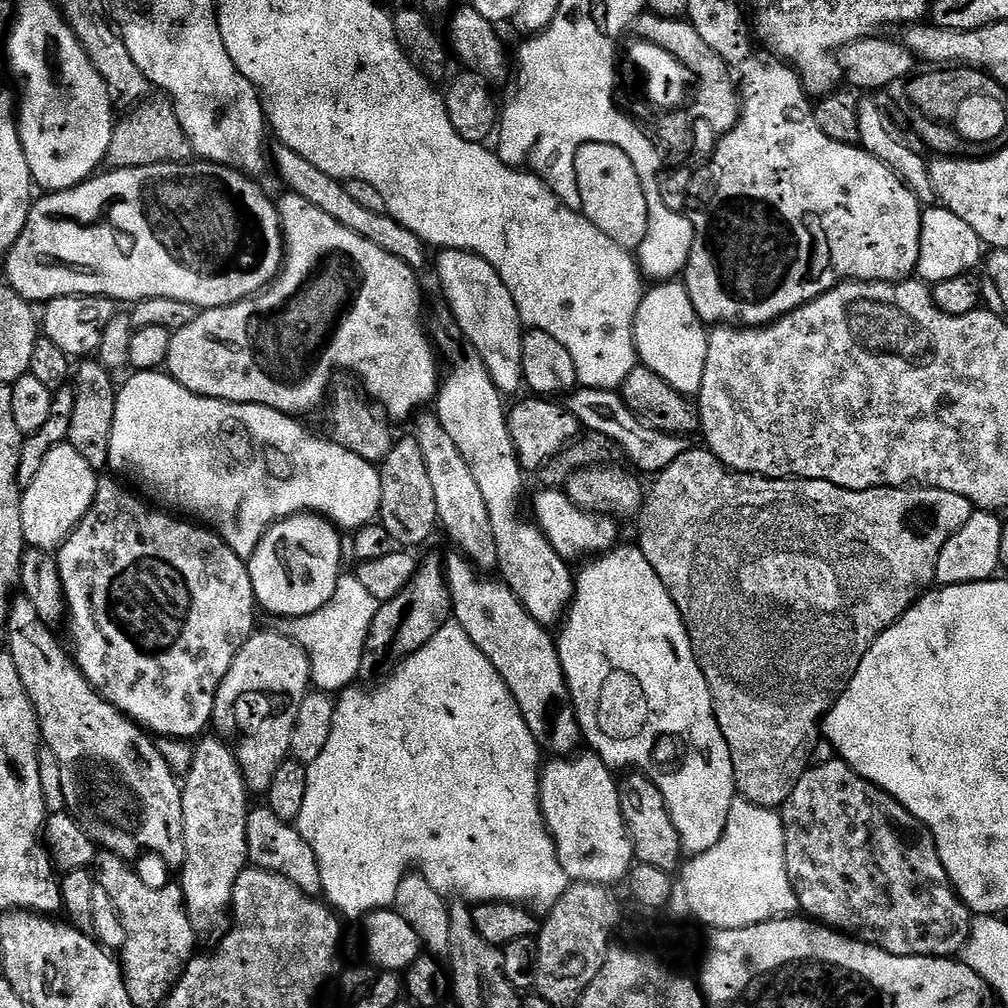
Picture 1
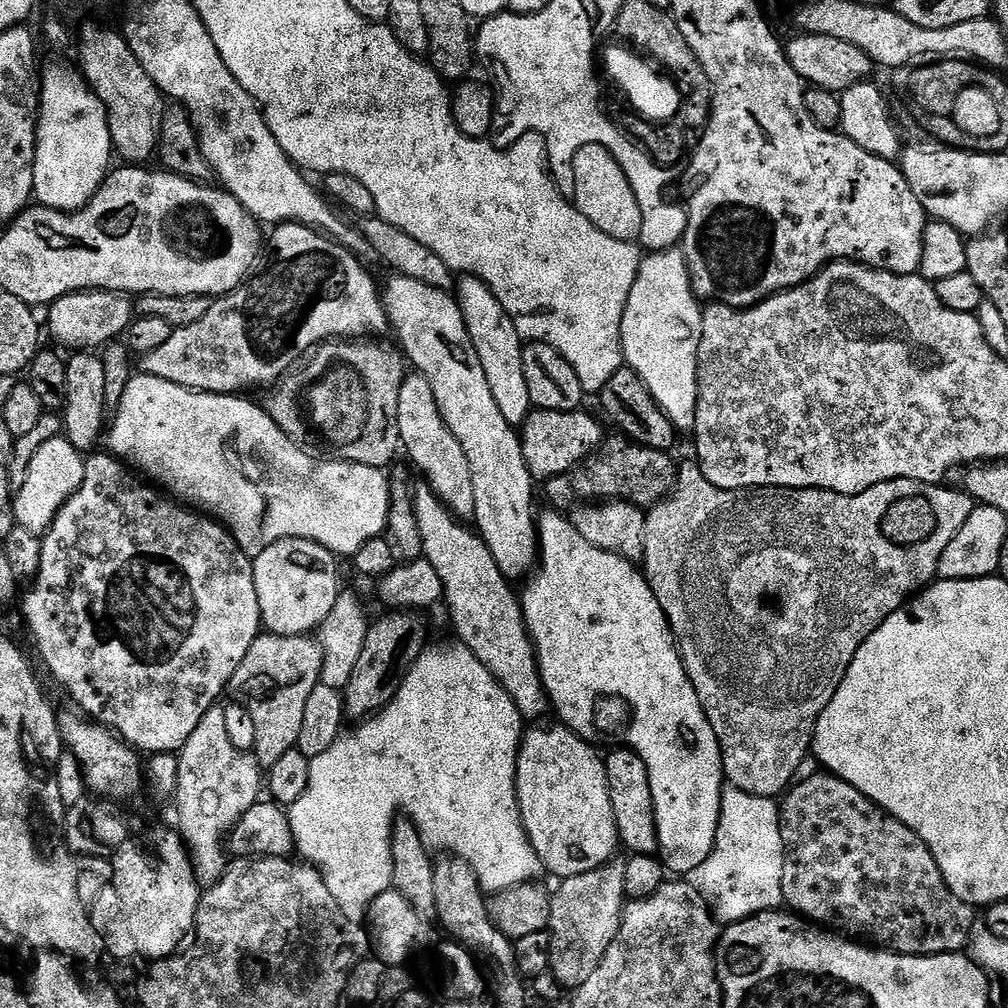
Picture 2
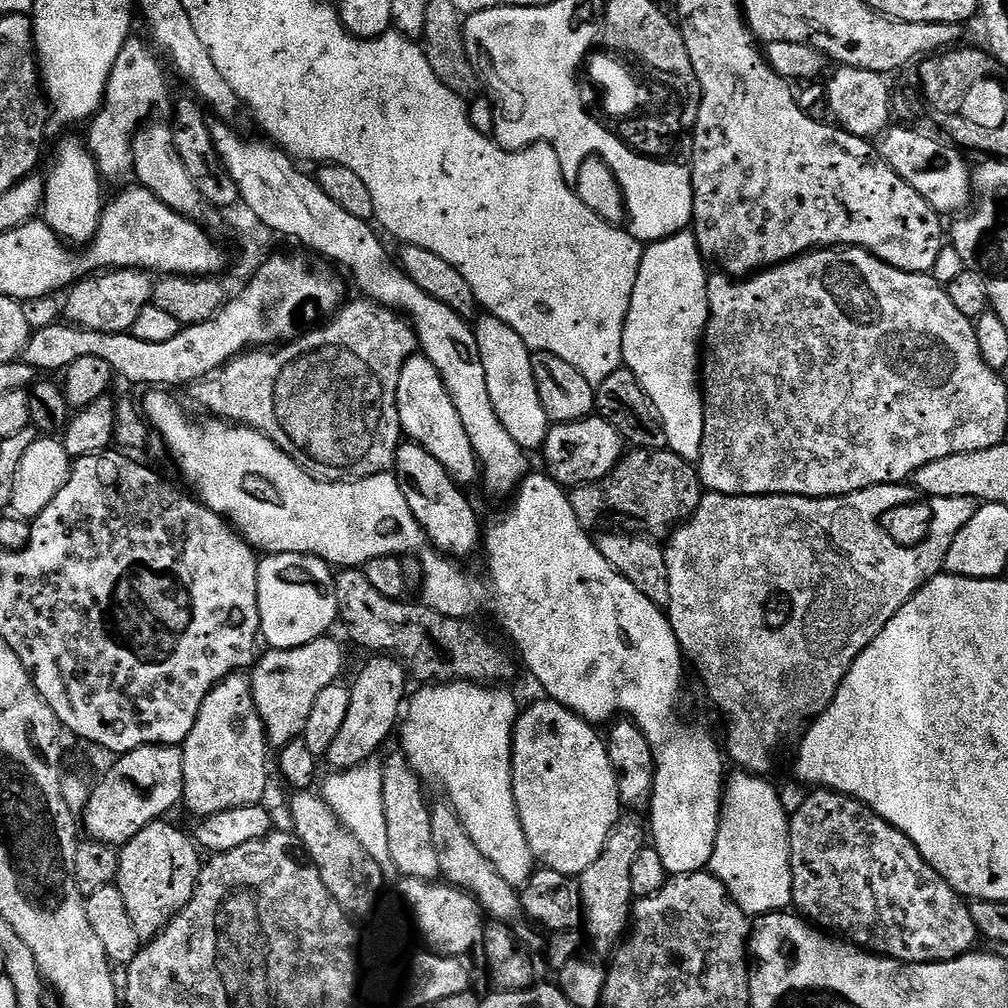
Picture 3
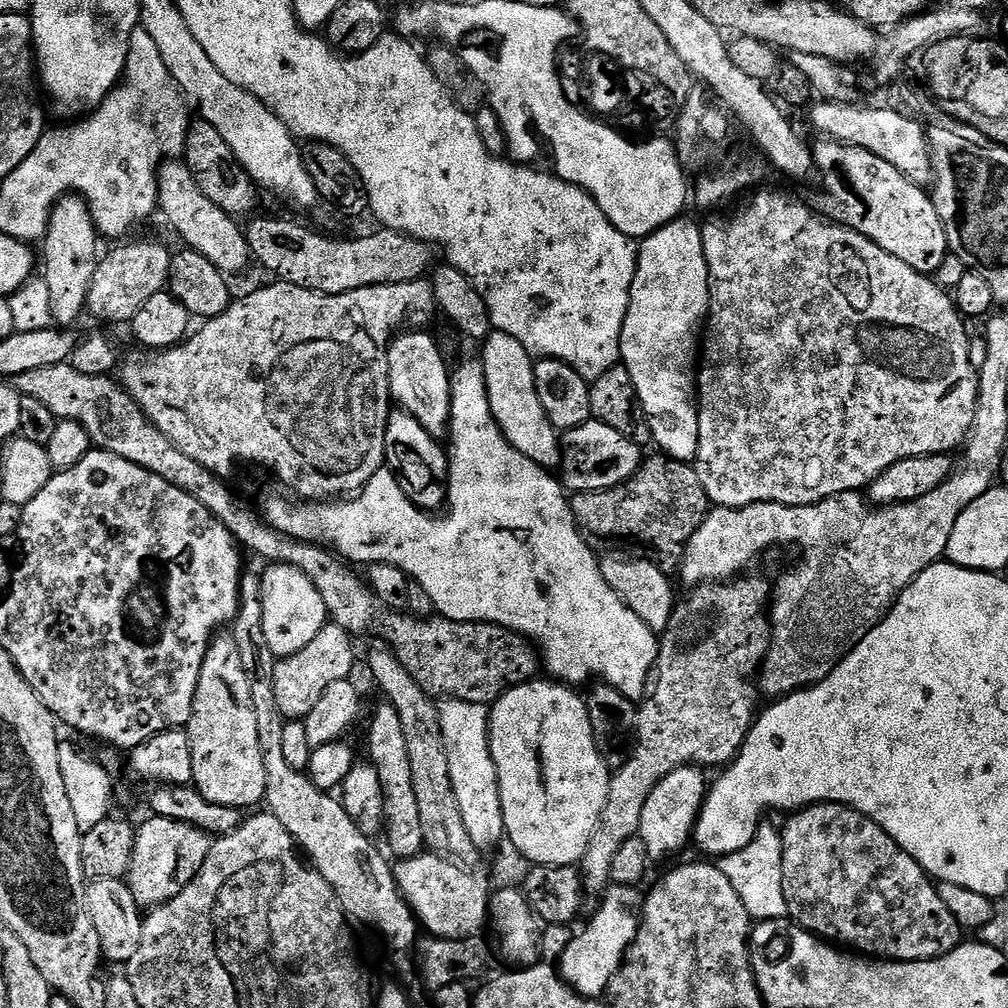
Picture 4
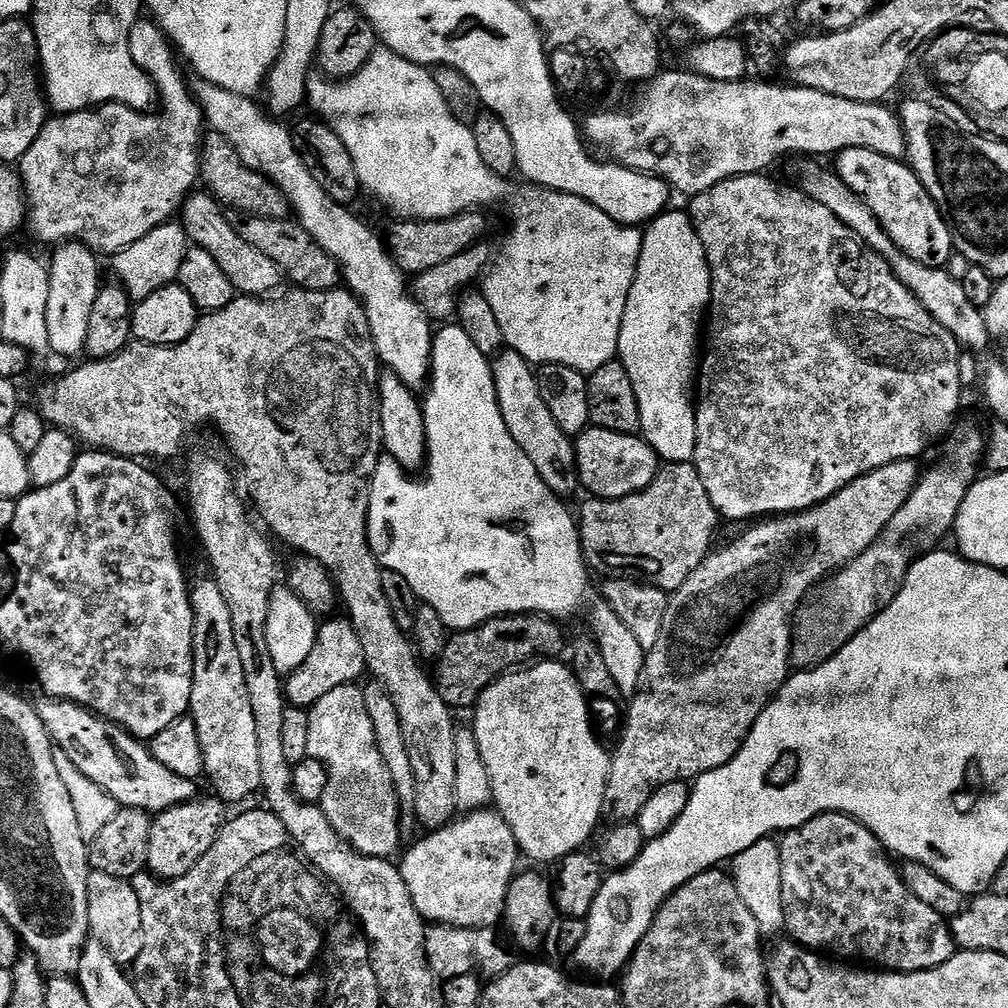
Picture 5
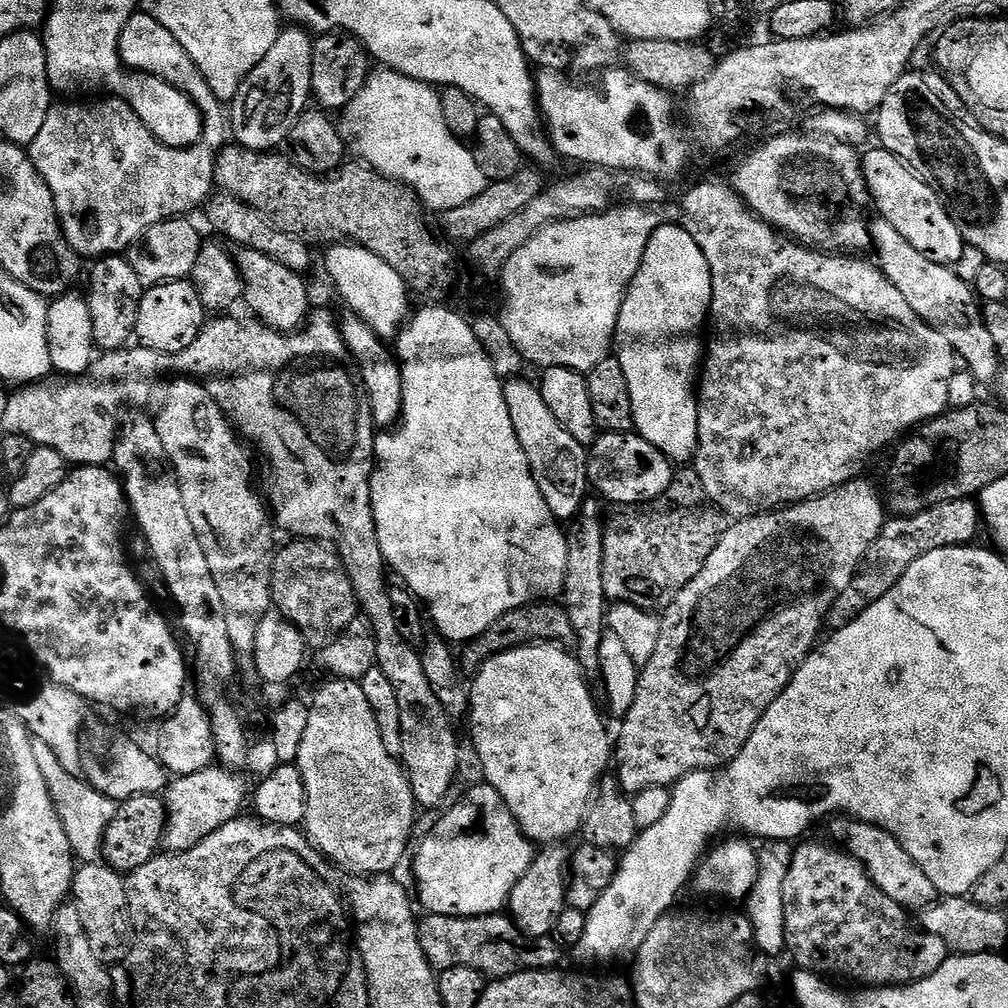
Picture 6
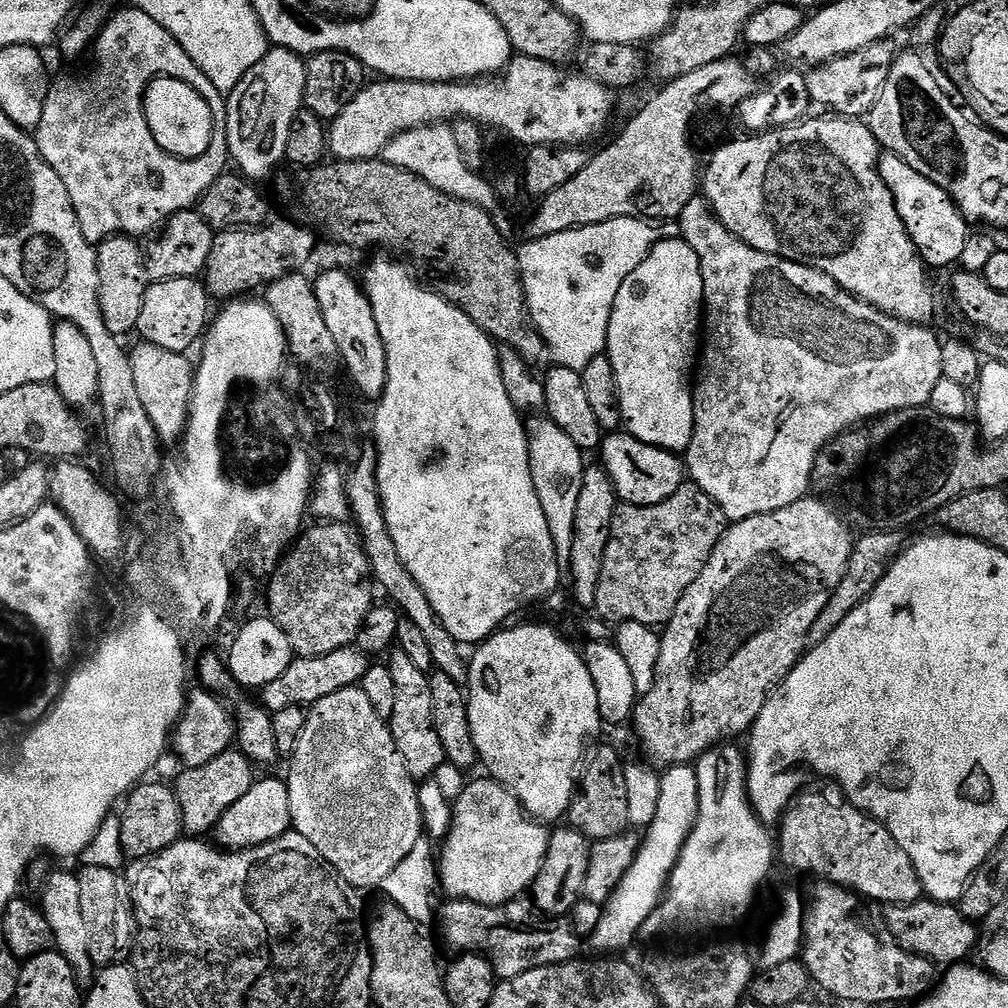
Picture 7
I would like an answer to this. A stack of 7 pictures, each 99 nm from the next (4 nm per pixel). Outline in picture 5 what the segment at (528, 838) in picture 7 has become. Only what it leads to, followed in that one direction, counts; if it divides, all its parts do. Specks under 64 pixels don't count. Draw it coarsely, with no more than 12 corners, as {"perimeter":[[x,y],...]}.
{"perimeter":[[499,812],[424,834],[398,867],[425,921],[506,916],[521,856]]}

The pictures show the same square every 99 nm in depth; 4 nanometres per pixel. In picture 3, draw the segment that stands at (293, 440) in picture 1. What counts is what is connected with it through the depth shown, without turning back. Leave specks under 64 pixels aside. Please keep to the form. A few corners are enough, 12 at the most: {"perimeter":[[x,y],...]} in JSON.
{"perimeter":[[168,390],[144,419],[260,554],[337,569],[425,547],[391,471],[311,476]]}

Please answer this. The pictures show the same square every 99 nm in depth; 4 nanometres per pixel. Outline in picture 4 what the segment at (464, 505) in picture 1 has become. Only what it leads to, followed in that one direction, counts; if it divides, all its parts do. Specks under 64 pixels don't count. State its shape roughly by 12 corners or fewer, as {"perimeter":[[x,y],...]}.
{"perimeter":[[436,340],[388,346],[392,399],[432,436],[449,435],[452,378]]}

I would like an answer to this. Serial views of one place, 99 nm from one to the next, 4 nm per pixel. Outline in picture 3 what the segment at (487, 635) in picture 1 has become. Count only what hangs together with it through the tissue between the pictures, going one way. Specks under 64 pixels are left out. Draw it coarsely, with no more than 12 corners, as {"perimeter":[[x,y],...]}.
{"perimeter":[[401,443],[394,475],[427,543],[481,547],[482,524],[430,450]]}

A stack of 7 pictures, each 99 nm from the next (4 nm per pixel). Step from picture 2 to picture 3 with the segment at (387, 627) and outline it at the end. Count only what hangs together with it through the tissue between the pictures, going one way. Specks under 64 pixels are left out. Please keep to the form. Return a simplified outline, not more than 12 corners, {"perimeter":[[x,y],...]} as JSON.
{"perimeter":[[372,654],[326,753],[329,769],[367,763],[402,716],[410,683]]}

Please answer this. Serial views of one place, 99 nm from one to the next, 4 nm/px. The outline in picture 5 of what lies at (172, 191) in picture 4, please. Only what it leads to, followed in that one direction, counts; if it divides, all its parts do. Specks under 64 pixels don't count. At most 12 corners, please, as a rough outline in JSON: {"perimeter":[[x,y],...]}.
{"perimeter":[[196,190],[178,213],[189,241],[241,296],[267,297],[282,273]]}

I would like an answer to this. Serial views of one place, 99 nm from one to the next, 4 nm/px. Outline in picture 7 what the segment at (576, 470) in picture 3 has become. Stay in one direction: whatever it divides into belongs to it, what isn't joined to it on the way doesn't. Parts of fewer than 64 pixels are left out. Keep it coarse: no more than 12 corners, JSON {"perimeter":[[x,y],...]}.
{"perimeter":[[624,430],[605,435],[602,466],[626,504],[661,504],[686,483],[677,453]]}

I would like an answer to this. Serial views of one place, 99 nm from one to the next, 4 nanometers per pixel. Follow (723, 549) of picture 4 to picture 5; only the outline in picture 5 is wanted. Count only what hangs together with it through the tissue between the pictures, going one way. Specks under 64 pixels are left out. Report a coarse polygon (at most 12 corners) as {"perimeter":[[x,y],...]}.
{"perimeter":[[957,439],[879,538],[796,609],[792,662],[826,662],[904,587],[908,543],[953,531],[986,444]]}

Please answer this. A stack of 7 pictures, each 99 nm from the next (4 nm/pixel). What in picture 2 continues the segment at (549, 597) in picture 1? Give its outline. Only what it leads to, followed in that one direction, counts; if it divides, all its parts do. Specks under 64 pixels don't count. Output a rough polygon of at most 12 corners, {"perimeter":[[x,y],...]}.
{"perimeter":[[452,292],[382,295],[474,477],[474,527],[509,581],[537,567],[534,481]]}

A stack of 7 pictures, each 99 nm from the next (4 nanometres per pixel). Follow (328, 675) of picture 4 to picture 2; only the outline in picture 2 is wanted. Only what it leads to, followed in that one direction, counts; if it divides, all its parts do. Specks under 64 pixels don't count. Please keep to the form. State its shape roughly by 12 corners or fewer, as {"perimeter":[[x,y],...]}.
{"perimeter":[[261,634],[230,685],[267,770],[321,684],[315,639]]}

